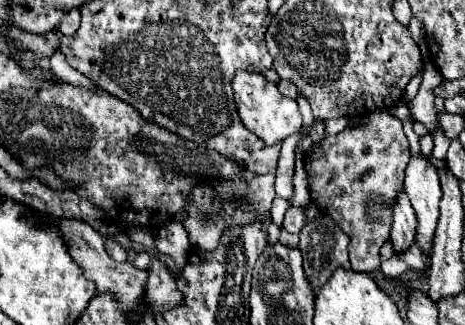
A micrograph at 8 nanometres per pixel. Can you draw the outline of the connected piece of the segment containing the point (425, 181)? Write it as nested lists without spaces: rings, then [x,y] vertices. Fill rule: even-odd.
[[[410,156],[410,162],[406,166],[404,192],[408,194],[418,216],[416,244],[420,244],[424,250],[432,250],[442,190],[438,170],[426,156]]]

